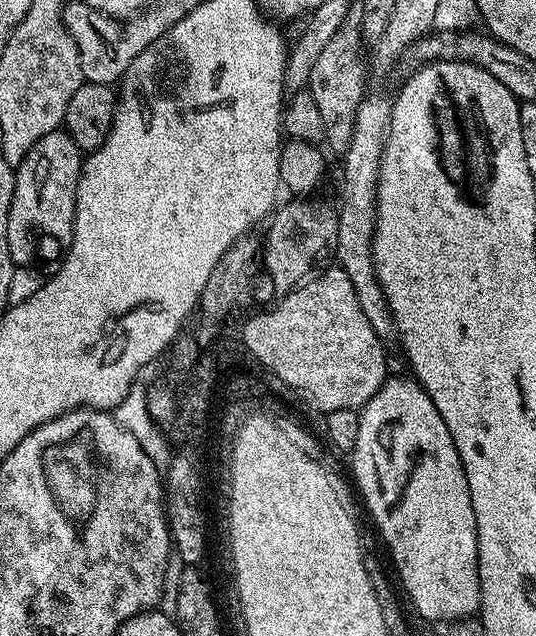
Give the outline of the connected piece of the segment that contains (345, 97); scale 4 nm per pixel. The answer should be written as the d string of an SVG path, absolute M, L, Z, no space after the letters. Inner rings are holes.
M349 16L342 20L342 26L338 32L330 39L330 44L322 48L322 56L318 56L314 68L310 71L306 89L314 96L314 104L318 104L318 113L322 115L322 124L324 125L324 142L327 149L333 150L336 156L343 155L347 150L352 139L352 125L358 112L358 104L366 95L366 85L364 86L364 70L366 74L366 62L360 59L360 46L362 39L360 36L360 19L356 16Z

